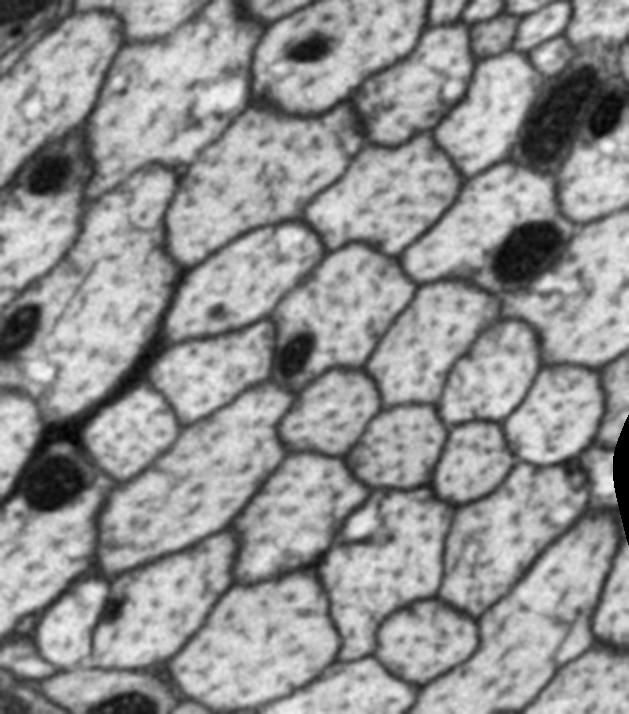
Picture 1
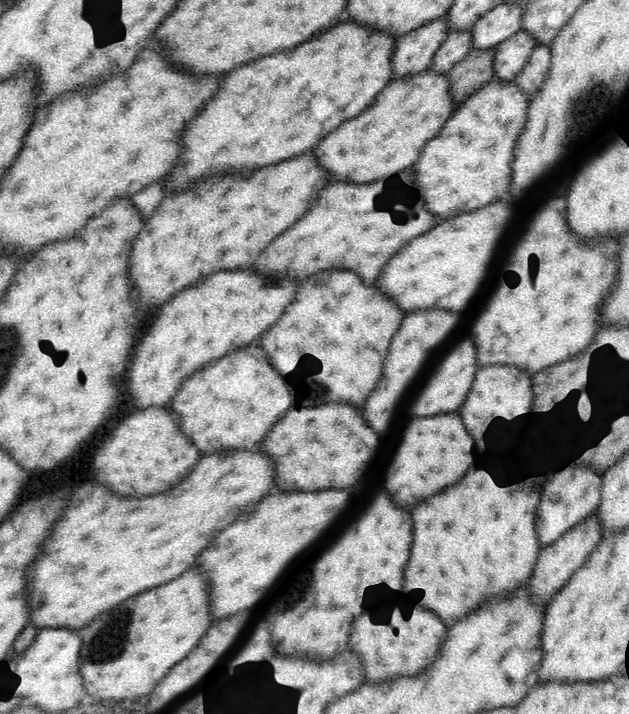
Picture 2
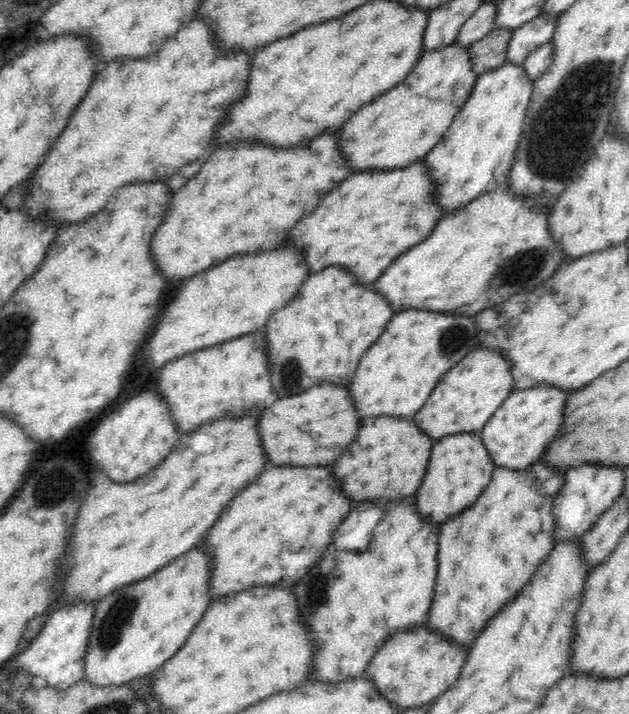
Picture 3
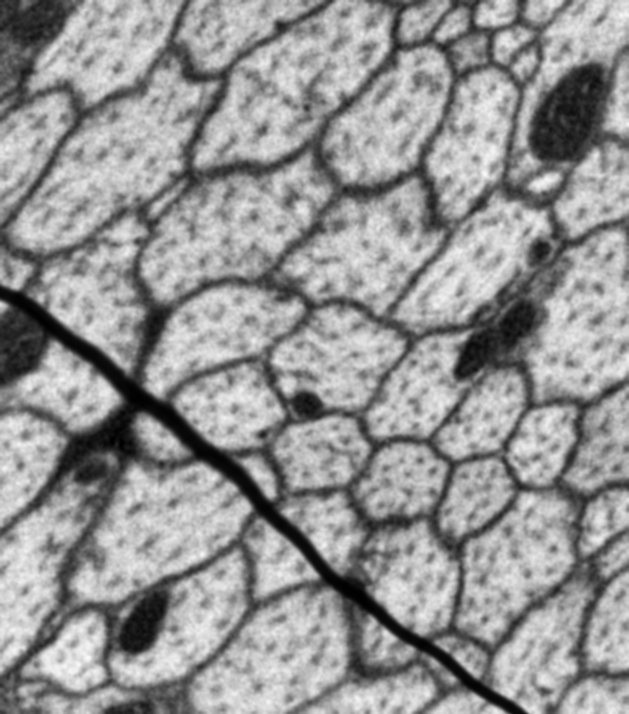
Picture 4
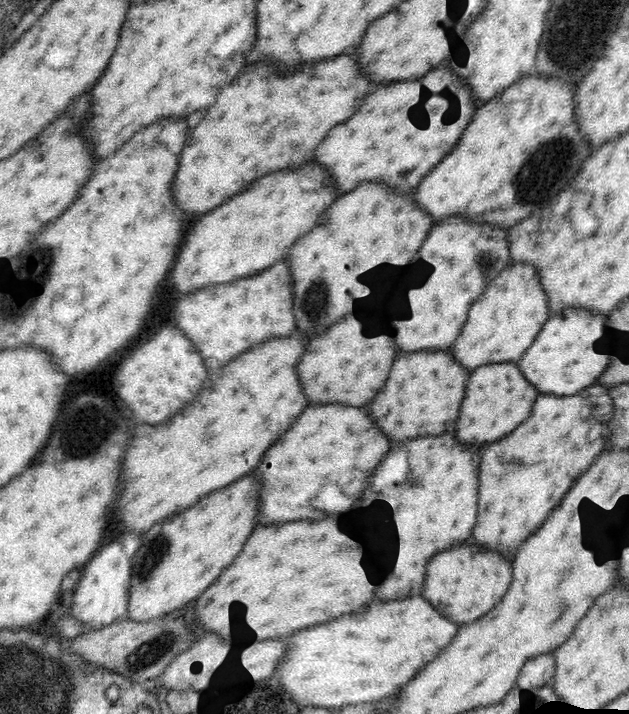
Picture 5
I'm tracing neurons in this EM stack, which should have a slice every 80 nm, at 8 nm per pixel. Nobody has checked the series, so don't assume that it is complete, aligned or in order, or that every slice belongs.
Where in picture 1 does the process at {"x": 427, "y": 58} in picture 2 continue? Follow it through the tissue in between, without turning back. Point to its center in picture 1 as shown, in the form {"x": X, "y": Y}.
{"x": 447, "y": 2}

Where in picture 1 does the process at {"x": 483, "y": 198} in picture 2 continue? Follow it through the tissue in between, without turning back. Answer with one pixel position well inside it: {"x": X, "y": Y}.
{"x": 479, "y": 133}

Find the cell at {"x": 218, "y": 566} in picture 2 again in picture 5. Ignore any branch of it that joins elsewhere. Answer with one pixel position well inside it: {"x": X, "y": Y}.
{"x": 336, "y": 446}

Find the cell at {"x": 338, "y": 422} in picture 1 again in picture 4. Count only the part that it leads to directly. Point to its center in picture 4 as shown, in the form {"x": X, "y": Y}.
{"x": 322, "y": 454}

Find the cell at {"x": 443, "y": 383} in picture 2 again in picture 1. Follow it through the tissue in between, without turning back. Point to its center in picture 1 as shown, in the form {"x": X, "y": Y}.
{"x": 491, "y": 381}

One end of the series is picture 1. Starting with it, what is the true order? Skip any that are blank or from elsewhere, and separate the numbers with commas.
1, 5, 3, 4, 2

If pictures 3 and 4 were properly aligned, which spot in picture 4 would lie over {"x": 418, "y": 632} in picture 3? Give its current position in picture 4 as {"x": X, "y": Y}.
{"x": 450, "y": 627}

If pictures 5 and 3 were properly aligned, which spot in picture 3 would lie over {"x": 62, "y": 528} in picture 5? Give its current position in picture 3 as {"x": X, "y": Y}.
{"x": 28, "y": 575}

